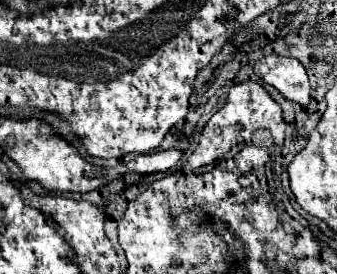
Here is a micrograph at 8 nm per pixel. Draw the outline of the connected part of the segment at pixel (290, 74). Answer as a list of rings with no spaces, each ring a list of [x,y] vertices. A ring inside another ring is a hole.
[[[266,55],[254,63],[254,73],[268,85],[276,87],[286,99],[300,105],[310,103],[310,83],[306,69],[298,59]]]

